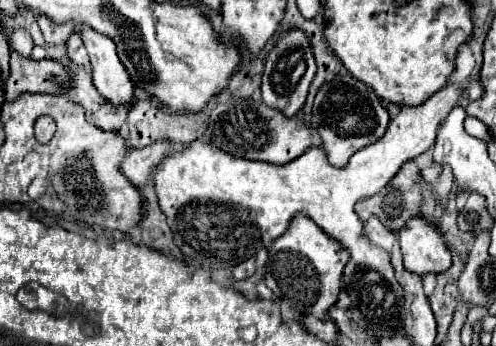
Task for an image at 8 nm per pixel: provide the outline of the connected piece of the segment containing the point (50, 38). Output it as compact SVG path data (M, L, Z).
M39 17L39 27L41 27L41 33L45 37L45 43L49 45L61 45L61 43L67 43L69 35L75 31L73 23L65 23L65 25L55 25L51 19L45 19L45 17Z

